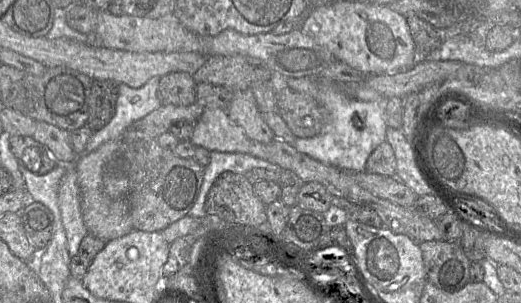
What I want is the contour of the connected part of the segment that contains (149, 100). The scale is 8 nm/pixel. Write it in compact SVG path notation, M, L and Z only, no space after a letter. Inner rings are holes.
M154 76L139 88L120 83L114 117L101 130L91 133L83 154L92 152L107 141L120 139L132 123L158 109L162 105L158 98L160 78Z

